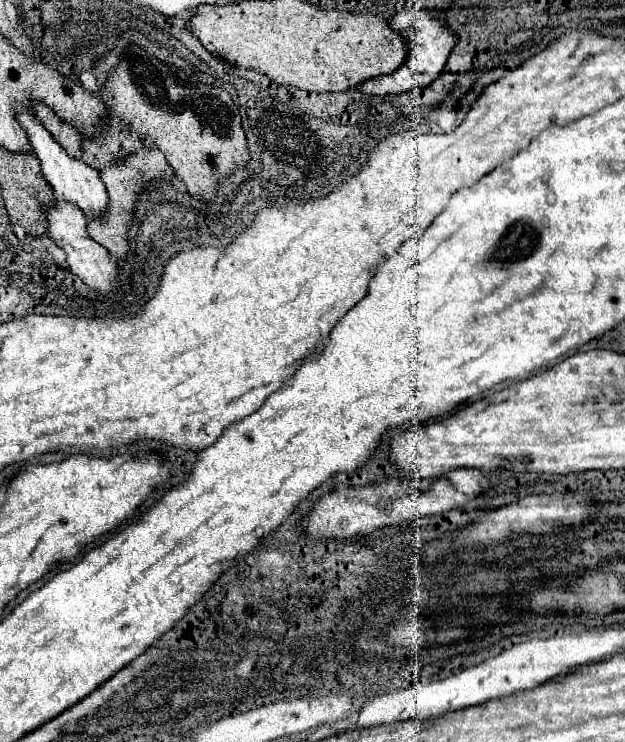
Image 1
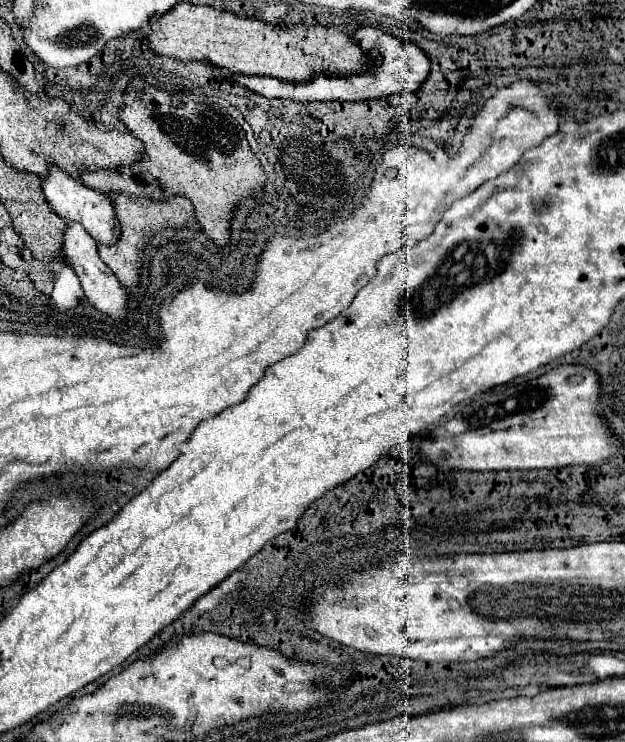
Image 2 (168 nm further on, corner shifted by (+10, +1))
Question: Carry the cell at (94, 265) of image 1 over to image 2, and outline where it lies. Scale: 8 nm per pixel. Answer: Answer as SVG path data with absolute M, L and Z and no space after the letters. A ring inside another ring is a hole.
M68 222L68 230L64 234L64 256L68 264L72 266L72 270L76 272L76 276L80 278L82 290L86 298L90 300L90 304L114 320L126 320L128 318L128 294L118 282L118 278L114 276L114 272L100 260L98 244L94 242L94 238L88 236L88 232L80 224Z

